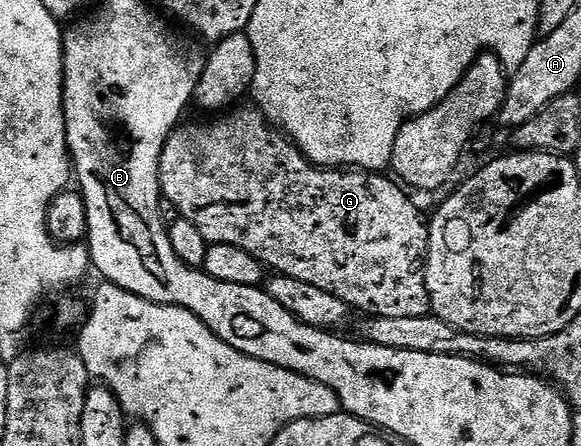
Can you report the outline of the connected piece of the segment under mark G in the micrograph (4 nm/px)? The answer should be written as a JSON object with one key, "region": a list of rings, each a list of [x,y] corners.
{"region":[[[242,107],[211,119],[211,124],[179,123],[171,132],[158,159],[158,181],[165,203],[167,200],[181,219],[192,222],[207,244],[236,246],[262,261],[267,269],[274,268],[270,270],[277,275],[320,286],[351,309],[366,312],[362,314],[384,318],[431,315],[426,285],[430,230],[427,217],[422,217],[421,210],[406,197],[407,189],[382,172],[319,168],[294,147],[285,132],[271,126],[257,107]]]}

